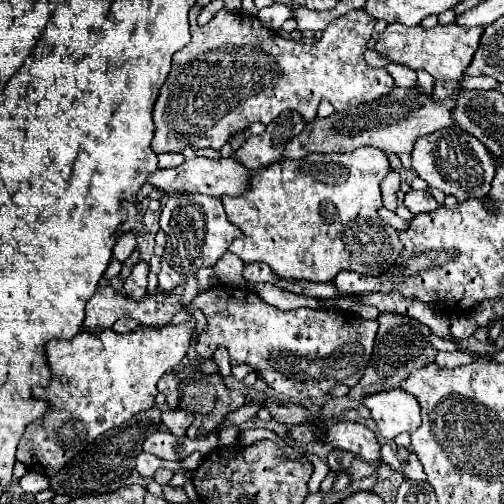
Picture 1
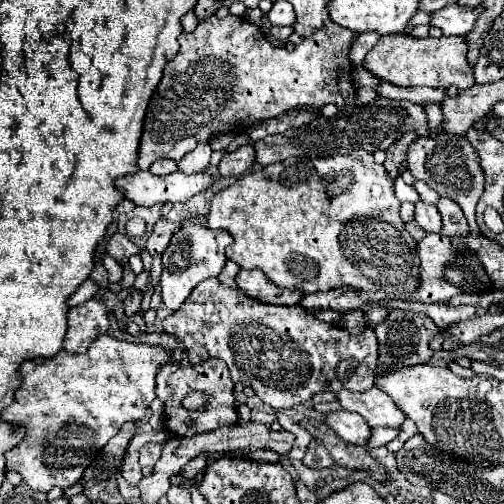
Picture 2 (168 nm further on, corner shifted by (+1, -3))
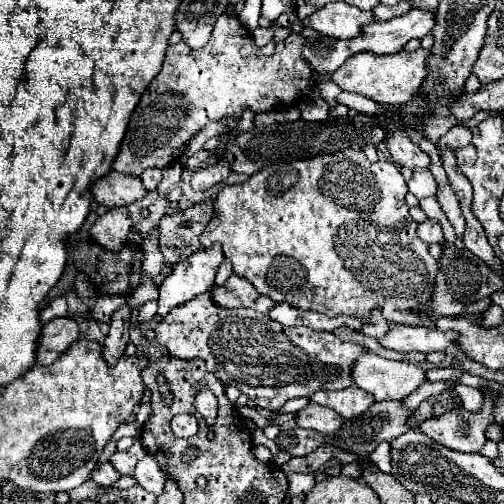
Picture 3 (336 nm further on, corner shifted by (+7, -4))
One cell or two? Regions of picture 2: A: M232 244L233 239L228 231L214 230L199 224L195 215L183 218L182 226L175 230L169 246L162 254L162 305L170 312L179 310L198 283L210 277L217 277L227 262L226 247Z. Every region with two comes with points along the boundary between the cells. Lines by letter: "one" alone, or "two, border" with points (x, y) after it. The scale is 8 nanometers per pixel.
A: one

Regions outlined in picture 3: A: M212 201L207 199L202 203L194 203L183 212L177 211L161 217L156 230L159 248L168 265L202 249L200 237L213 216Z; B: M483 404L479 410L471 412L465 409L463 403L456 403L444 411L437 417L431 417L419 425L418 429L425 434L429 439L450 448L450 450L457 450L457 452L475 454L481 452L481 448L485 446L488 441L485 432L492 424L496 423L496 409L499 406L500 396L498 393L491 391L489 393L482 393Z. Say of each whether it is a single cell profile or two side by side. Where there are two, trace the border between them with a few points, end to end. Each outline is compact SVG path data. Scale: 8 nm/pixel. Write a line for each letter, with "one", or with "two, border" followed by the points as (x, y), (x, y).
A: one
B: one

